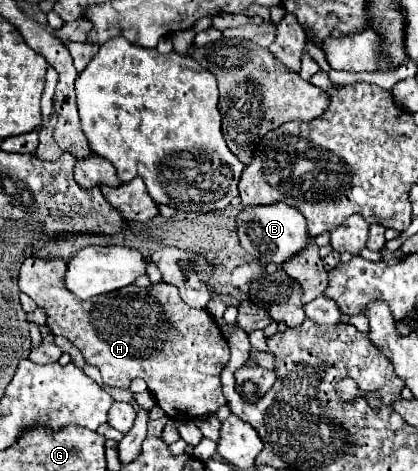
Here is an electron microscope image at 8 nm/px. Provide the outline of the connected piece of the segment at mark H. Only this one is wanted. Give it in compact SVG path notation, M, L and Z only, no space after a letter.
M29 257L19 271L19 289L47 311L47 325L51 327L51 331L73 341L75 347L83 353L85 361L101 371L103 381L107 385L127 389L135 377L145 379L149 391L157 399L157 405L165 411L167 417L177 421L211 415L217 413L217 409L229 405L221 389L221 371L231 357L229 343L217 323L211 319L211 315L205 309L191 309L179 297L179 289L175 289L175 285L161 281L151 283L149 287L139 287L139 297L121 297L105 293L89 301L79 301L63 285L63 273L59 273L59 257Z

